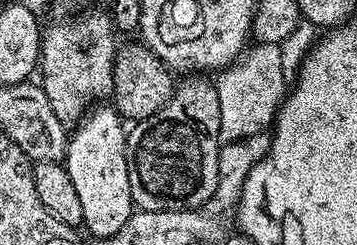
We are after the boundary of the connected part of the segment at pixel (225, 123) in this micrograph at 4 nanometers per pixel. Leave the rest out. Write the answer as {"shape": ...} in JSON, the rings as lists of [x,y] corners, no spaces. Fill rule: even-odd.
{"shape":[[[252,43],[231,65],[219,70],[220,78],[215,78],[214,84],[222,107],[221,142],[241,141],[243,137],[265,132],[275,122],[280,102],[286,96],[284,51],[274,43]]]}

